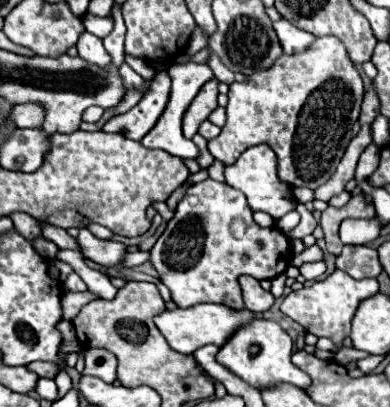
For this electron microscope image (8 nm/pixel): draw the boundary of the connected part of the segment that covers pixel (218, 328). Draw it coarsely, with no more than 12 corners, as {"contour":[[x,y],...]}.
{"contour":[[223,304],[165,310],[155,326],[169,346],[193,354],[221,346],[253,320]]}

